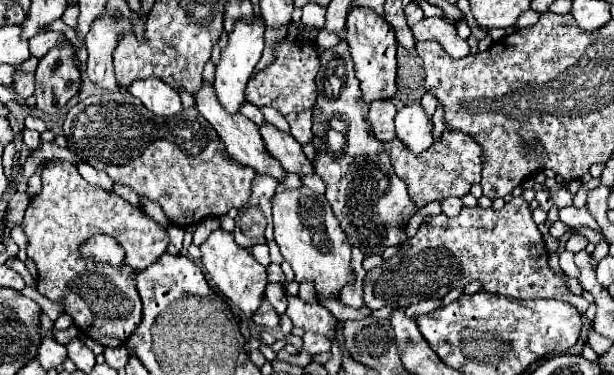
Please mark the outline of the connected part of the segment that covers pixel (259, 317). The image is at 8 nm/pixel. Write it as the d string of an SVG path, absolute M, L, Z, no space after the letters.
M267 298L261 300L261 306L253 312L251 318L257 326L263 326L263 328L277 328L277 324L279 324L279 316L273 310L273 306L269 306Z

